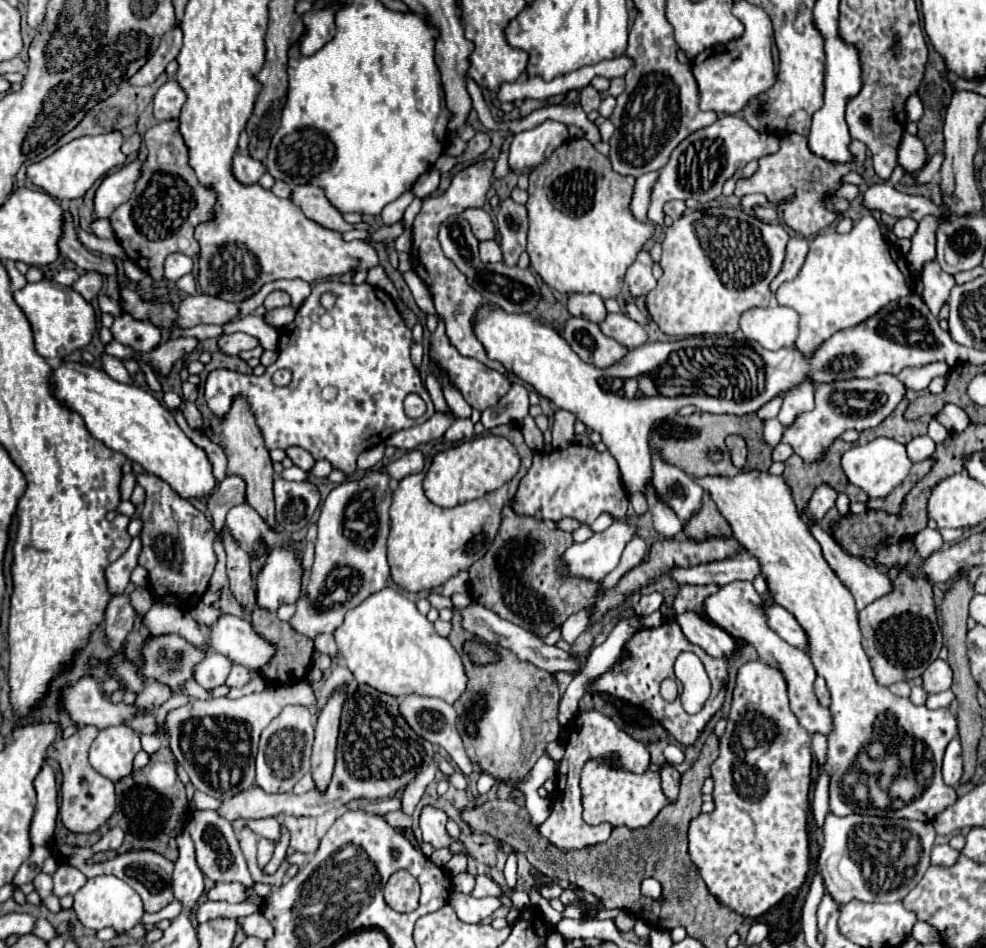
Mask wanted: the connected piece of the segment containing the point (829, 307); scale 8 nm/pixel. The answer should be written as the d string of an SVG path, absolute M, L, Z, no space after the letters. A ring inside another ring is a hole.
M864 216L854 224L854 228L848 234L838 234L838 232L818 234L810 244L810 252L806 256L802 270L794 280L784 282L776 290L776 298L780 306L794 308L800 314L800 336L796 340L796 348L802 354L810 354L814 348L826 342L834 332L864 322L866 318L874 316L882 306L902 296L908 296L912 288L914 288L914 278L908 272L906 258L894 248L892 242L888 242L880 234L878 222L872 216Z

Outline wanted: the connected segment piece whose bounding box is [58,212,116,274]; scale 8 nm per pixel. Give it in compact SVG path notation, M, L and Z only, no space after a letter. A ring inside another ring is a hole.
M64 212L64 230L62 230L58 248L60 248L62 256L66 256L68 260L72 260L76 266L80 266L84 270L96 270L102 274L116 274L116 266L112 264L112 260L96 258L80 244L80 240L74 234L74 220L72 220L70 212Z

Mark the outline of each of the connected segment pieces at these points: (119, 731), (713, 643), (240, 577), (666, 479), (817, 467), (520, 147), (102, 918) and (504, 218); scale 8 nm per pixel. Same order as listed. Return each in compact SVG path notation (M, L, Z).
M130 726L100 730L90 748L90 766L108 780L120 780L132 772L132 758L140 752L140 736Z
M686 612L686 614L680 614L676 622L680 624L686 638L692 644L706 650L708 654L714 654L714 656L720 654L720 658L726 658L734 652L732 636L728 632L720 630L720 626L710 624L708 620L704 620L700 614Z
M226 528L222 530L222 534L224 534L222 538L226 546L226 556L228 556L226 570L230 580L230 592L240 602L242 608L250 610L254 602L254 580L252 580L252 568L250 568L252 558L234 542L234 538Z
M652 450L652 466L654 466L654 478L652 478L654 488L682 520L688 520L696 512L700 512L704 494L700 484L696 484L690 476L686 476L684 470L666 464L660 458L658 450Z
M838 438L832 442L832 446L828 450L824 450L822 458L818 458L816 462L804 462L796 454L786 460L786 470L782 476L788 480L788 484L792 488L798 510L802 510L808 504L808 500L812 498L812 492L820 484L830 484L834 490L846 492L852 502L866 502L868 500L864 490L854 488L848 482L848 478L844 476L844 470L840 466L840 458L846 452L844 448L850 448L850 444L844 444Z
M546 120L534 130L514 134L508 158L510 170L520 174L528 172L530 168L538 168L540 162L544 162L556 150L556 146L564 144L566 140L568 128L554 120Z
M96 876L90 878L76 894L74 894L74 912L78 916L78 920L94 930L112 926L118 932L130 930L134 924L140 922L144 908L142 908L142 900L140 896L120 878L116 876Z
M512 198L500 202L500 210L496 214L496 228L500 236L504 264L516 266L518 256L526 248L526 234L528 234L526 206L516 204Z

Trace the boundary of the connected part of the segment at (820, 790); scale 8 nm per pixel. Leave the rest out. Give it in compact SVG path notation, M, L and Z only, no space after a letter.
M820 774L818 782L816 782L816 790L814 790L814 800L812 800L812 812L814 812L814 820L818 830L822 830L824 826L824 818L828 814L828 774Z

